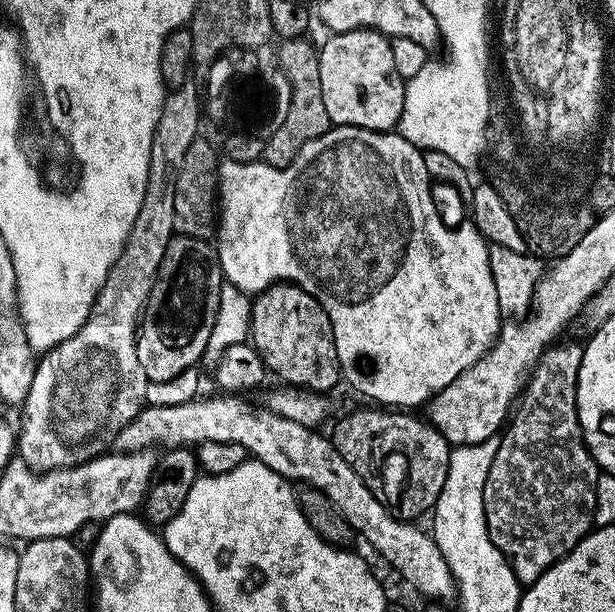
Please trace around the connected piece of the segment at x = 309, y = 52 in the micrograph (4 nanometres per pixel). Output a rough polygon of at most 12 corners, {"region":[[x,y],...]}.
{"region":[[284,40],[276,64],[292,86],[283,125],[262,160],[286,168],[333,124],[323,102],[319,53]]}

